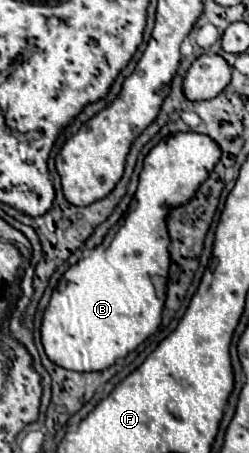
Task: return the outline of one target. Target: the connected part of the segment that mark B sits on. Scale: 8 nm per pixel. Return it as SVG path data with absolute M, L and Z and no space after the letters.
M194 131L174 133L150 149L136 189L138 205L106 233L94 255L72 265L52 291L40 327L40 341L52 363L80 373L102 371L158 329L164 303L156 295L152 277L168 275L170 237L164 219L170 203L186 203L196 193L218 159L218 145Z

